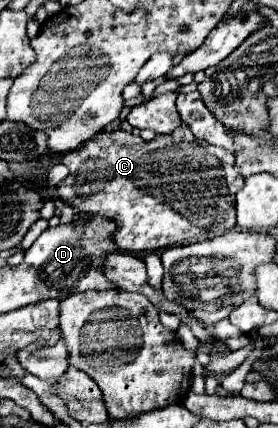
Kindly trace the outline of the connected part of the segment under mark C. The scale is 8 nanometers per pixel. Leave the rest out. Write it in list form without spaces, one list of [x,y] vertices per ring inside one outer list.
[[[177,127],[173,133],[169,135],[157,135],[157,139],[153,141],[143,141],[139,135],[127,133],[123,129],[111,131],[111,133],[97,133],[93,139],[89,139],[87,143],[83,143],[83,147],[65,153],[61,163],[65,163],[69,167],[69,175],[55,187],[57,191],[57,199],[61,199],[63,203],[71,205],[81,217],[107,217],[107,219],[115,219],[115,233],[113,233],[113,241],[121,251],[129,251],[129,253],[139,253],[139,251],[155,251],[155,249],[167,249],[173,245],[183,245],[183,243],[195,243],[199,239],[209,239],[211,235],[223,235],[225,231],[235,227],[235,195],[237,191],[243,187],[243,177],[237,175],[235,171],[235,155],[227,149],[215,147],[211,143],[203,143],[199,141],[189,127]]]

